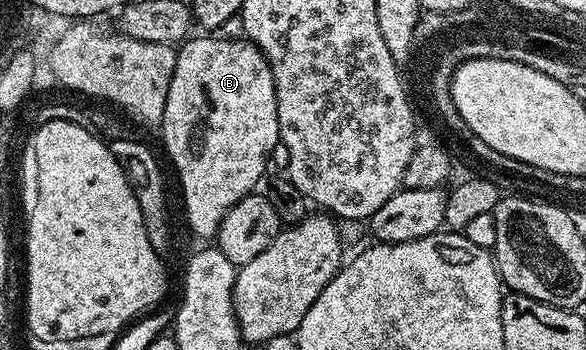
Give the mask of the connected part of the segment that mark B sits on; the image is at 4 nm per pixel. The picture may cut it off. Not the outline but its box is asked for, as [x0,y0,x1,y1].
[159,34,279,238]

